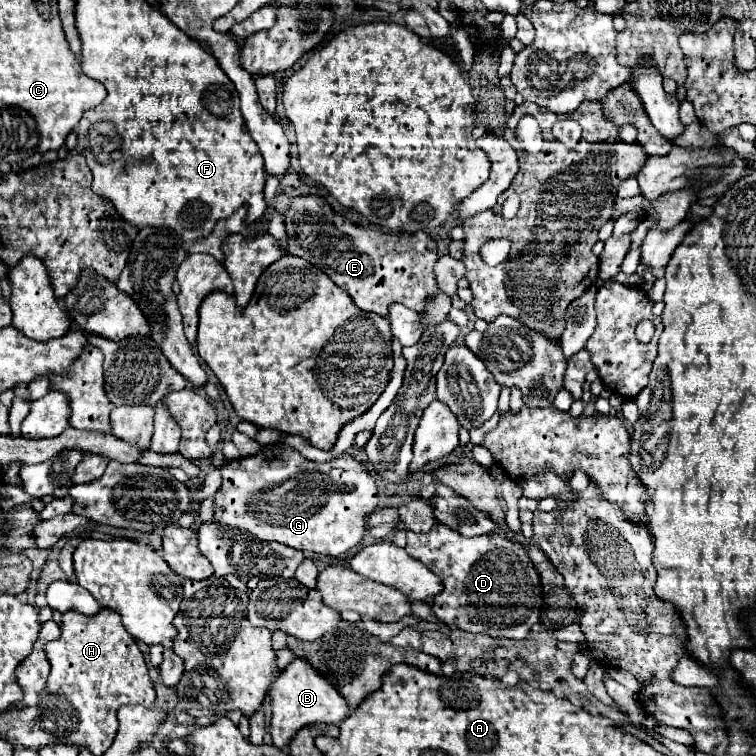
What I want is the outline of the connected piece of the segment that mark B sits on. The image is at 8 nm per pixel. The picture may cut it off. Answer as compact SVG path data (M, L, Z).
M296 657L272 683L270 687L270 699L272 699L272 721L270 721L270 735L272 743L282 749L288 745L288 741L296 735L298 729L314 723L342 723L352 709L348 709L344 697L340 697L340 691L308 665L302 657Z

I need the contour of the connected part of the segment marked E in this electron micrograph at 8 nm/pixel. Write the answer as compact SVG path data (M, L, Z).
M292 197L288 203L288 211L284 215L284 225L286 225L286 253L290 255L298 255L302 259L306 259L308 263L316 265L320 271L324 271L338 287L342 287L352 301L362 309L362 311L372 311L378 313L382 317L388 315L388 305L398 301L404 303L406 307L414 309L414 311L424 311L424 301L426 297L432 297L436 293L436 279L432 273L432 267L438 259L436 253L436 241L424 233L424 231L416 231L412 235L402 235L402 233L382 233L382 231L374 231L374 229L366 229L366 227L358 227L352 223L342 223L336 225L332 221L328 221L328 217L320 217L310 213L310 207L304 207L304 197Z

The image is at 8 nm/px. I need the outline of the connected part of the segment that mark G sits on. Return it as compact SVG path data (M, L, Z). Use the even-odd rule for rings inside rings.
M284 443L264 445L252 457L228 461L222 467L222 487L214 493L214 519L228 529L244 529L260 541L278 541L288 547L338 557L358 545L368 531L368 517L378 507L378 487L366 463L342 453L330 463L300 463L300 453Z

